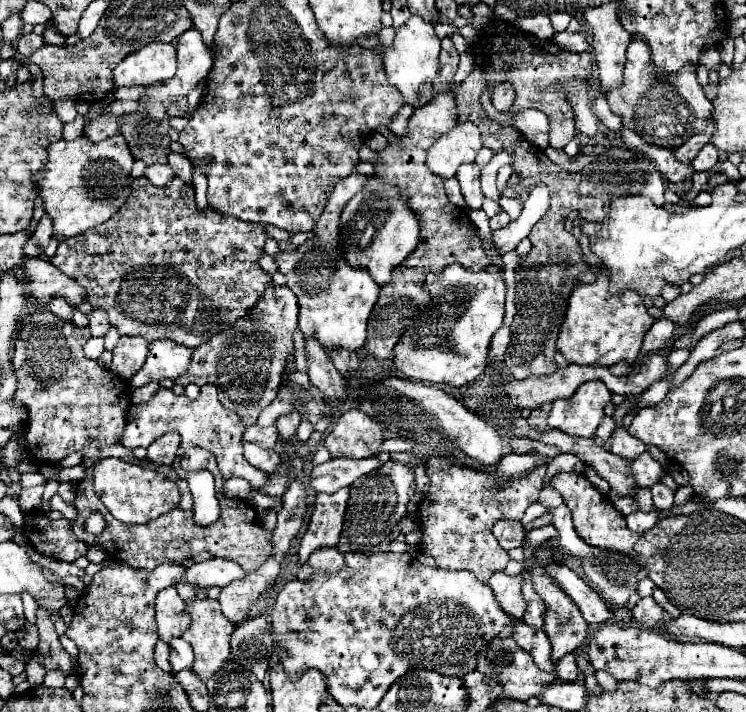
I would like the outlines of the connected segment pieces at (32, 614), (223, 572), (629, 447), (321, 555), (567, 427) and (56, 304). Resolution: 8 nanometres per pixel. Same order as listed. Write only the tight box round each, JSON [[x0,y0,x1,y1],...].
[[22,593,38,625],[176,559,244,589],[608,427,648,459],[308,547,344,573],[548,381,612,437],[48,299,74,321]]

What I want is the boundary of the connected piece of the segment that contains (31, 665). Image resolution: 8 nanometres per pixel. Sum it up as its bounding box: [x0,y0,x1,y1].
[26,657,46,687]

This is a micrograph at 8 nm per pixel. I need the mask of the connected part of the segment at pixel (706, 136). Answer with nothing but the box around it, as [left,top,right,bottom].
[676,121,714,163]

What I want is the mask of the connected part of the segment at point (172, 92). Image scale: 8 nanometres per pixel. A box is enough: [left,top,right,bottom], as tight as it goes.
[120,29,214,165]

